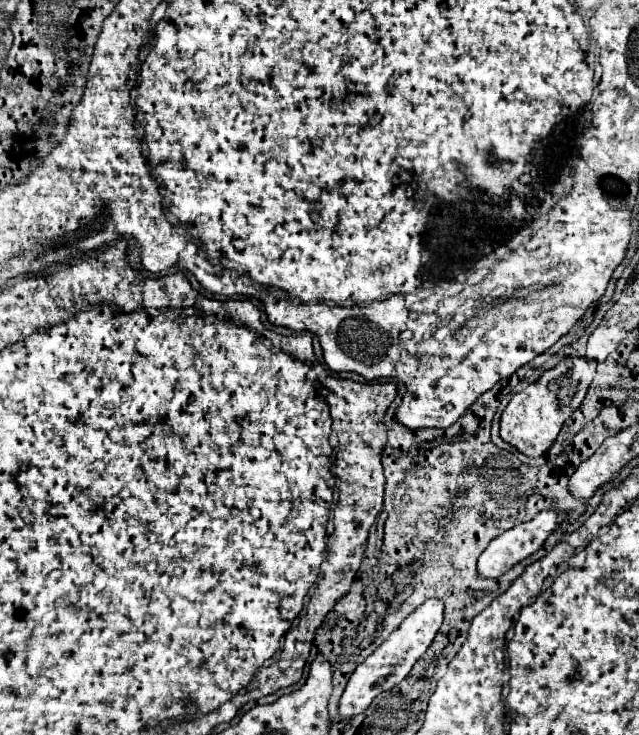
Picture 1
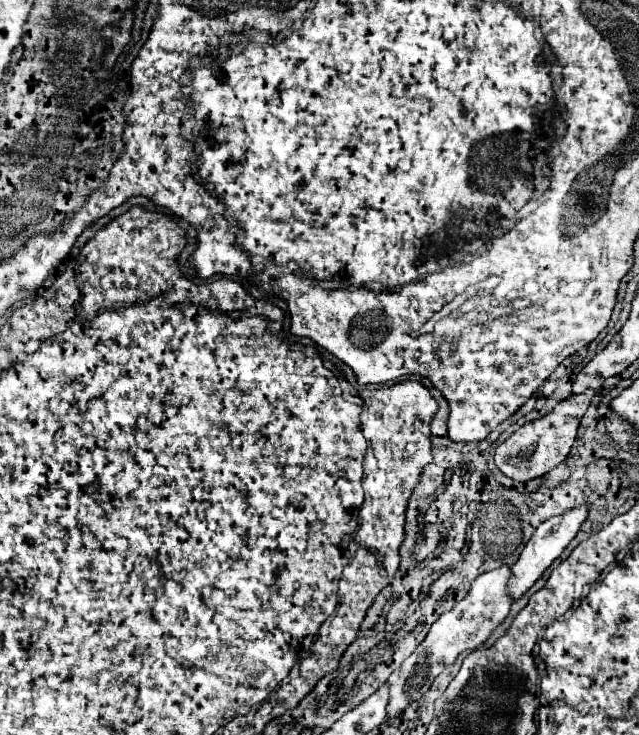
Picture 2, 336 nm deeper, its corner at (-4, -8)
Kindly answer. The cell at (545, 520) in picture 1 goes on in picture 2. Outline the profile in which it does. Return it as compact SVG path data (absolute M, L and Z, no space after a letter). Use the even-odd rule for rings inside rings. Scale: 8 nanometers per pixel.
M502 565L494 571L482 573L480 577L474 579L468 595L462 601L458 601L458 605L454 605L450 611L442 613L442 617L438 617L436 623L432 623L426 639L404 661L404 665L400 665L388 677L388 681L392 683L390 701L388 701L390 717L400 715L412 701L420 699L430 689L432 681L448 665L452 665L462 651L474 651L476 647L480 647L490 637L490 633L506 619L512 605L512 599L508 597L510 573L512 573L512 565Z

